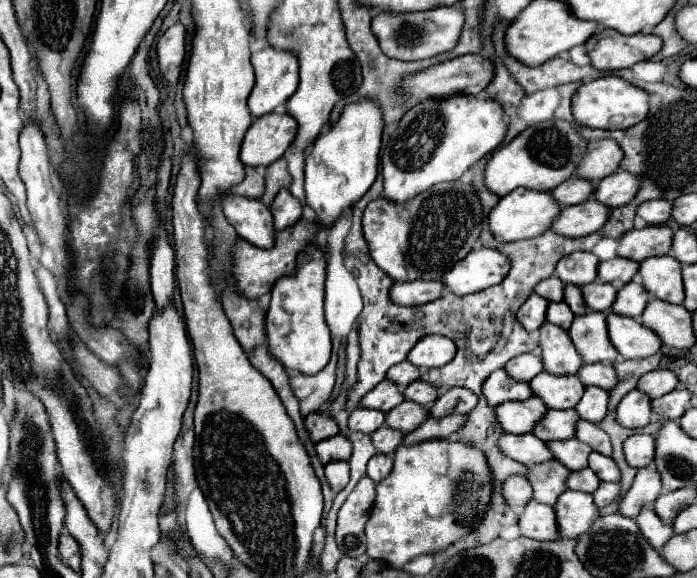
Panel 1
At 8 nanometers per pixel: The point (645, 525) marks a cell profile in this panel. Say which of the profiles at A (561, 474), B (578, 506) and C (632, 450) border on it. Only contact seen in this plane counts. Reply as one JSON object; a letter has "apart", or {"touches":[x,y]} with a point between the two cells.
{"A":"apart","B":"apart","C":"apart"}

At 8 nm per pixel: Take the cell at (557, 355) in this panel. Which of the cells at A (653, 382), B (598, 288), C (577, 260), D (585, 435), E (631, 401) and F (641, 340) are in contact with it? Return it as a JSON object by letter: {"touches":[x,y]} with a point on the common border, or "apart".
{"A":"apart","B":"apart","C":"apart","D":"apart","E":"apart","F":"apart"}

